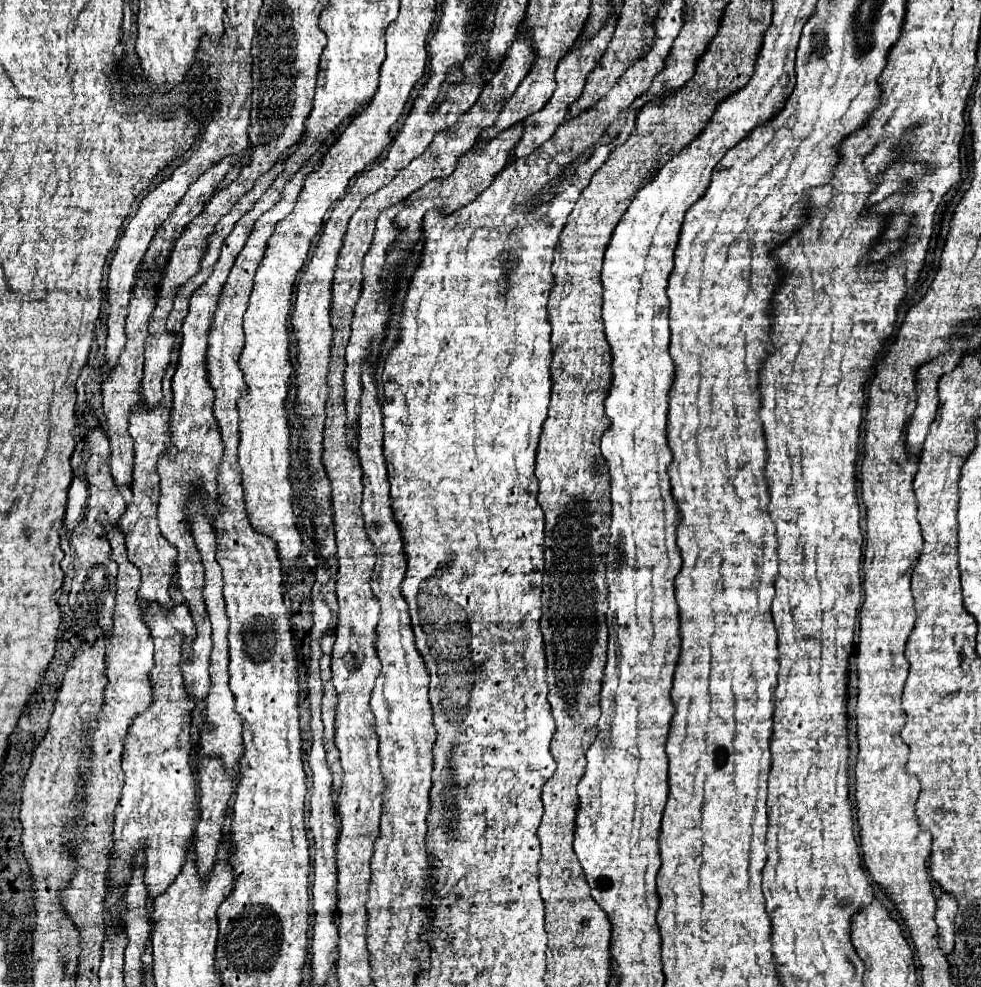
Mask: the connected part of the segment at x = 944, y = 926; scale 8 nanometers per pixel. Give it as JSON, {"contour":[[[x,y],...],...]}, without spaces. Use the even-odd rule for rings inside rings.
{"contour":[[[943,893],[937,899],[935,921],[937,921],[937,927],[939,927],[939,939],[937,941],[939,941],[939,947],[945,953],[951,953],[951,949],[953,949],[953,939],[955,939],[953,919],[955,919],[955,913],[957,913],[957,901],[953,899],[953,895]]]}

